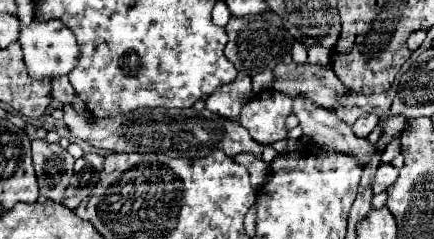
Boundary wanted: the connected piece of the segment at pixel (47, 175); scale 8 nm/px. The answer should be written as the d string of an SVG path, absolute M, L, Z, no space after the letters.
M33 140L31 146L33 146L33 166L35 166L37 182L39 182L39 194L43 194L45 198L53 202L61 202L65 196L65 188L69 186L69 178L73 176L75 160L65 148L61 148L59 144L49 144L47 140Z

